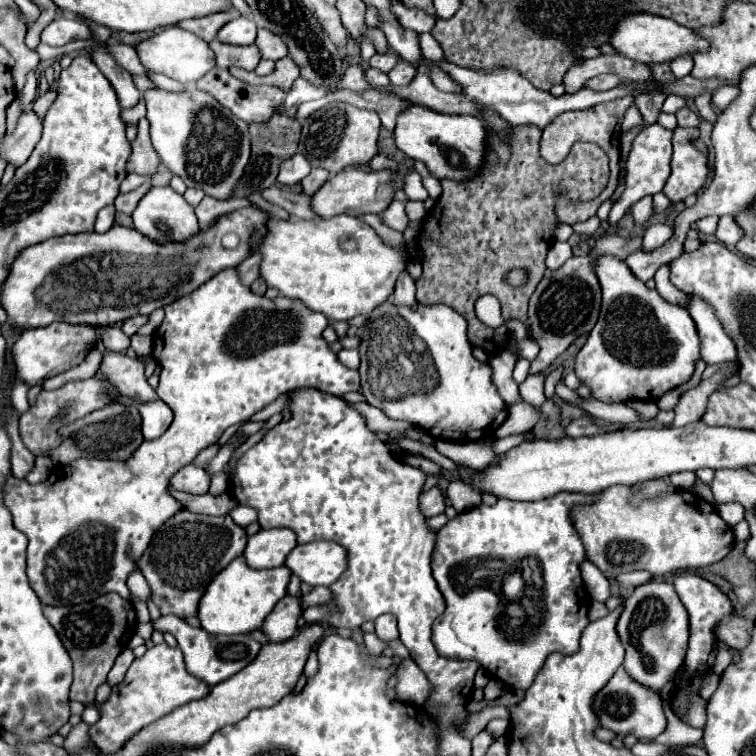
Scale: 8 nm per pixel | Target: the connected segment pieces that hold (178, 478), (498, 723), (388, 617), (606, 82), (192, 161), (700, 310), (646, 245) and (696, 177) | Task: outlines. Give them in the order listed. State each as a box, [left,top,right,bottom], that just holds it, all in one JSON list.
[[170,464,210,494],[486,720,508,740],[376,614,398,640],[586,74,620,90],[142,88,250,200],[686,296,736,364],[642,224,672,252],[662,128,708,204]]

